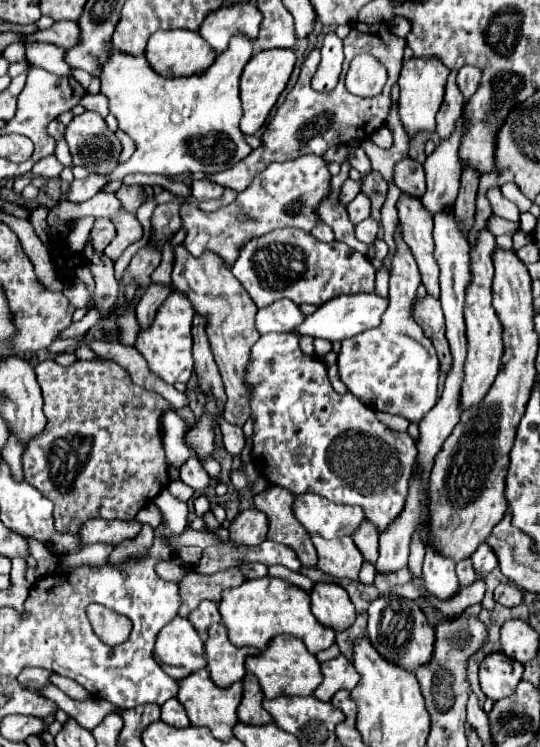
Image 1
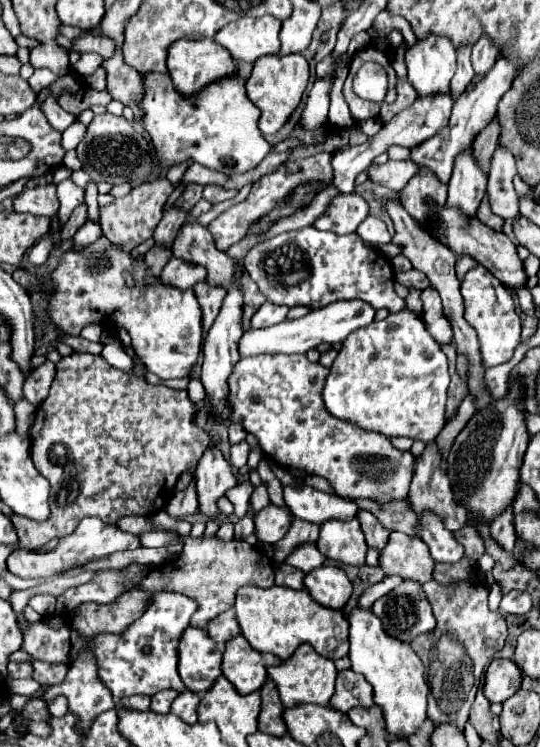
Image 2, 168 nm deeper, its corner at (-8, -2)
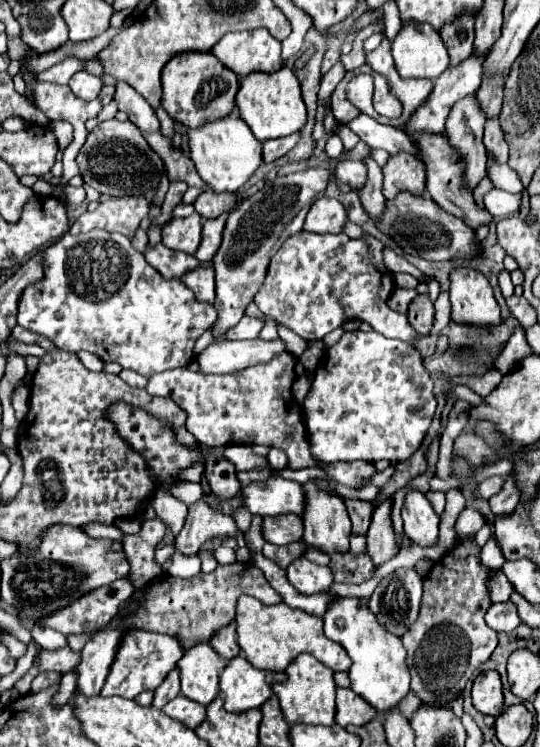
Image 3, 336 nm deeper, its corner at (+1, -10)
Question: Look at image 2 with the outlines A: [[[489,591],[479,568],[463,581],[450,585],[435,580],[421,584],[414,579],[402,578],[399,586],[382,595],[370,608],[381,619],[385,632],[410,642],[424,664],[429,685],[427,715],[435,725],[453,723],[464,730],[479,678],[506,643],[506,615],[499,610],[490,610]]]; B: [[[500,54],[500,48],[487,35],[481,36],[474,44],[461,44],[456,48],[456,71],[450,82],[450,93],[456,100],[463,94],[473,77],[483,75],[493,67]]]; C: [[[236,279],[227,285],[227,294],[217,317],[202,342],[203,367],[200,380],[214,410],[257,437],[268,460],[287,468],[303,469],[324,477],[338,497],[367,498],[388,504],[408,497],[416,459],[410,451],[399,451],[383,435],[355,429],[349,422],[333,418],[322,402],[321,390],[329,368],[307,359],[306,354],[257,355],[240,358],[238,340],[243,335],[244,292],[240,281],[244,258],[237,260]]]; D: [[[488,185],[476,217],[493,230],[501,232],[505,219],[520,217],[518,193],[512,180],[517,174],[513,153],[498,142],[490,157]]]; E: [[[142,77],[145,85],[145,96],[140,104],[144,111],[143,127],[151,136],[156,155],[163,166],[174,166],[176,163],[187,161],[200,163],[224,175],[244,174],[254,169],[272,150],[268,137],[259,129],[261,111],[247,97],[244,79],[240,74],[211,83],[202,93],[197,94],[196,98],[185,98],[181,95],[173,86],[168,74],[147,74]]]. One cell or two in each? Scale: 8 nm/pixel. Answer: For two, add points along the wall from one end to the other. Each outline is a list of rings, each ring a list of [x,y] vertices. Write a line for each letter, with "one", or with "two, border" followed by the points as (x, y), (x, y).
A: two, border (422, 584), (435, 623), (431, 630), (422, 632), (409, 641)
B: two, border (472, 44), (470, 60), (472, 69), (476, 73)
C: two, border (240, 358), (233, 364), (232, 370), (225, 379), (226, 416)
D: two, border (486, 194), (488, 195), (487, 199), (490, 208), (503, 220)
E: one

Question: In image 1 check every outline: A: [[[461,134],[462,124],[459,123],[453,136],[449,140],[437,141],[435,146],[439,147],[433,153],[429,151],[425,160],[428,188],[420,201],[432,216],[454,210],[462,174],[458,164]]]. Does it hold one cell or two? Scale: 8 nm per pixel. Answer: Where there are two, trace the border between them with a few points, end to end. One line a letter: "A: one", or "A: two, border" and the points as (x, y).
A: one

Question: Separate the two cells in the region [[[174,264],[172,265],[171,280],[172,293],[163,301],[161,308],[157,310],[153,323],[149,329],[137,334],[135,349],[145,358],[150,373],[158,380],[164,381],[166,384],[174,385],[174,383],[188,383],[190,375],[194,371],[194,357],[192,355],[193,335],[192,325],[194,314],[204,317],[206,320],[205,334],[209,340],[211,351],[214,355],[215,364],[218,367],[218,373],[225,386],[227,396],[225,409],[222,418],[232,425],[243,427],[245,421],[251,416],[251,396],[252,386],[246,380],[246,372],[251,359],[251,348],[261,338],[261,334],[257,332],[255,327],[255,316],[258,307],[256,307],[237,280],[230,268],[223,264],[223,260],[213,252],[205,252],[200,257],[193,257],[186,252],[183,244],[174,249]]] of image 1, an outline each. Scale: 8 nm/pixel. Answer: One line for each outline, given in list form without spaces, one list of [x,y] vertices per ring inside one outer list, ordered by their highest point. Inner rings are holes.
[[[179,244],[174,251],[170,288],[172,292],[186,296],[194,314],[205,318],[205,334],[227,396],[222,418],[242,428],[251,416],[252,386],[246,380],[246,372],[251,359],[251,348],[261,338],[255,327],[258,307],[217,254],[205,252],[200,257],[193,257],[186,252],[183,244]]]
[[[170,293],[157,310],[149,329],[137,334],[135,349],[145,358],[150,373],[166,384],[188,383],[194,371],[192,325],[194,309],[186,296]]]

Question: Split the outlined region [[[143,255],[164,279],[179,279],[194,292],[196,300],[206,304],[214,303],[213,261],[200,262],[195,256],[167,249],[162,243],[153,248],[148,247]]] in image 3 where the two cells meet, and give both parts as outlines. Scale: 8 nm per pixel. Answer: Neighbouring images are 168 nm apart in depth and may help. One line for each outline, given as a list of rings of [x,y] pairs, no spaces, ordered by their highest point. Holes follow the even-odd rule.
[[[162,243],[156,244],[153,248],[148,247],[143,255],[146,261],[167,280],[181,280],[181,277],[197,267],[213,268],[213,261],[200,262],[195,256],[167,249]]]
[[[197,267],[181,277],[182,283],[194,292],[196,300],[213,304],[215,300],[215,272],[211,267]]]

